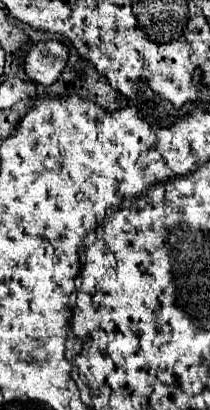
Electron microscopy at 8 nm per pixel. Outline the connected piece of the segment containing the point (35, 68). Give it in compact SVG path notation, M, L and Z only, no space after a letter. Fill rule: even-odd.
M46 40L30 46L24 72L32 82L50 86L58 80L68 62L68 48L58 40Z

